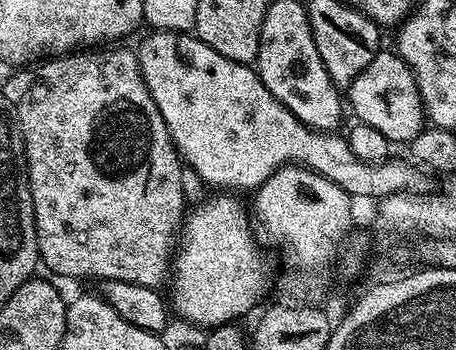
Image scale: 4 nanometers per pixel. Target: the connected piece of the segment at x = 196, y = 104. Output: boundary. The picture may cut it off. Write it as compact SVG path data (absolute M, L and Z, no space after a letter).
M151 30L148 33L137 47L145 86L149 86L149 94L153 94L153 102L157 102L157 110L161 110L161 118L165 118L171 141L175 143L186 167L190 171L192 168L205 183L212 184L215 187L212 189L230 190L235 194L250 193L259 189L277 169L287 164L300 164L303 168L329 178L329 182L337 182L337 186L341 186L341 190L345 190L352 198L382 198L398 192L411 192L418 182L421 172L414 163L396 158L382 160L380 164L361 162L353 150L349 150L349 142L342 135L319 132L302 124L288 108L277 102L277 98L273 98L273 94L269 94L252 65L233 62L233 58L217 54L213 46L205 46L205 42L201 42L194 34L162 30Z

